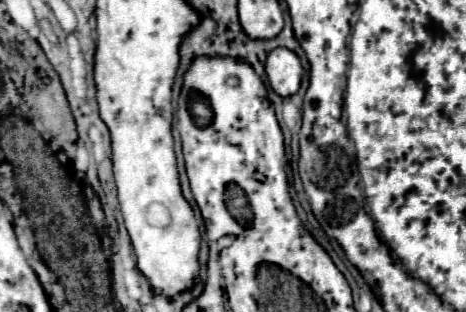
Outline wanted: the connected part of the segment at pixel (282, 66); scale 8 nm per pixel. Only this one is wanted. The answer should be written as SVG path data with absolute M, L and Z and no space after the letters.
M275 48L265 62L265 74L279 96L293 96L299 90L303 68L295 52L287 48Z

